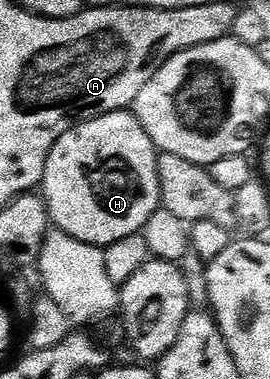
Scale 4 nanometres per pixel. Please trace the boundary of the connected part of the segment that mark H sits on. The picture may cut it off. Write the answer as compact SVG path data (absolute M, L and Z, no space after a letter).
M128 109L69 126L67 133L54 145L46 163L42 194L48 204L49 220L78 241L103 249L114 241L122 241L122 237L141 234L152 214L162 207L157 145Z

